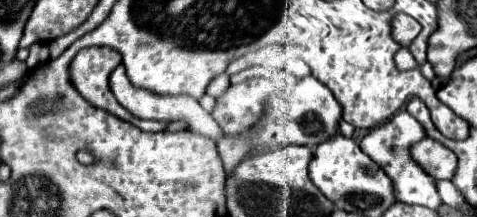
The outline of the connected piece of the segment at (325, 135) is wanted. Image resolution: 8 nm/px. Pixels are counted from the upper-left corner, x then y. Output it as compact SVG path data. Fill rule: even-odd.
M306 76L298 82L298 88L290 94L284 94L280 98L268 100L264 118L260 120L260 126L256 130L250 130L244 134L244 138L224 138L218 142L218 154L224 162L226 176L232 176L234 168L244 160L246 152L256 144L306 144L306 146L318 146L320 142L330 140L338 132L338 124L342 120L342 106L332 96L332 92L318 82L314 76Z

